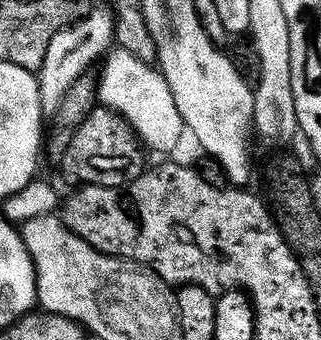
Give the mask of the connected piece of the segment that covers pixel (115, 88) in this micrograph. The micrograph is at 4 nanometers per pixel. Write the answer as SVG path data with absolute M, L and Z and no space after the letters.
M118 46L110 49L103 63L105 66L97 80L98 101L104 107L118 112L150 151L151 148L155 152L173 151L179 139L185 136L185 125L163 73L158 67L139 60L129 50Z

